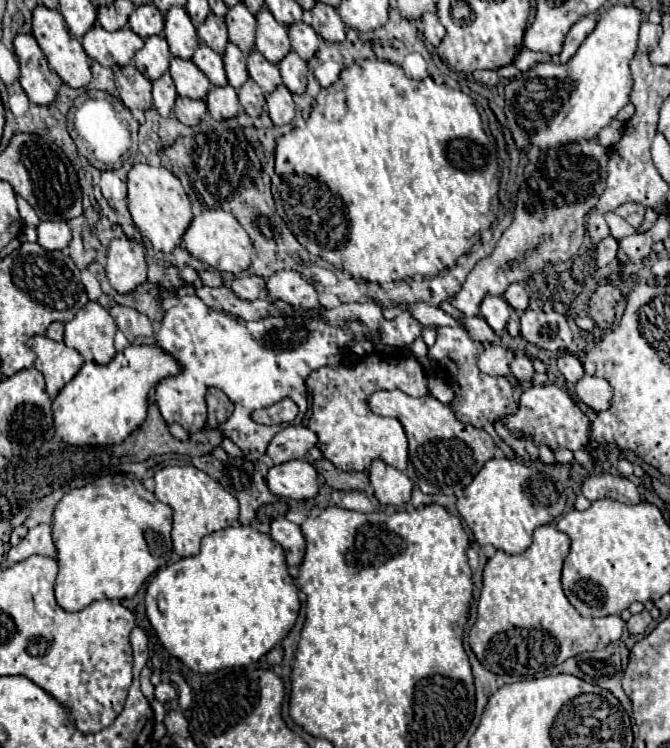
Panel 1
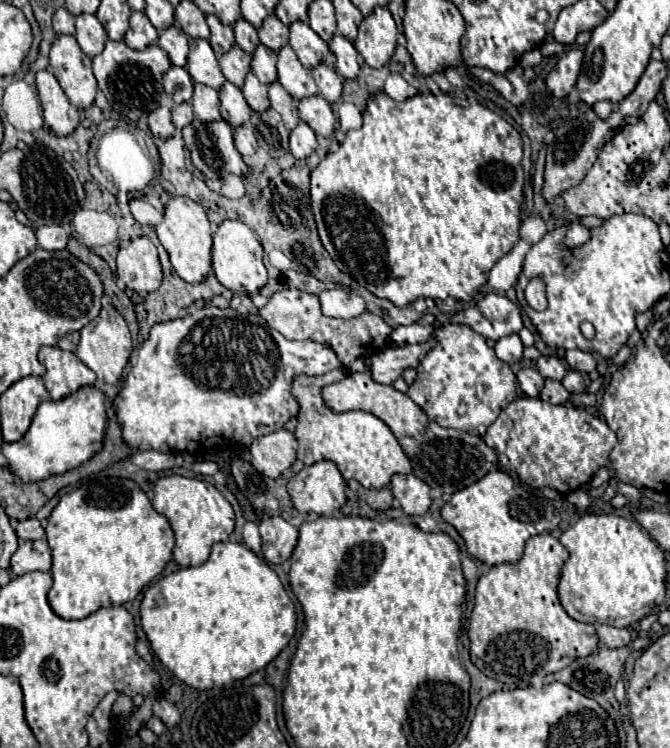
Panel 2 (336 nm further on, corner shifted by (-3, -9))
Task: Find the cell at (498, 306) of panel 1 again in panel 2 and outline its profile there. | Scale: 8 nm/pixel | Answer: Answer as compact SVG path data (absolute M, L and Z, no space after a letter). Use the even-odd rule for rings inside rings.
M517 334L513 336L505 336L501 340L497 340L495 344L495 354L499 360L507 362L507 364L517 364L523 358L523 342Z

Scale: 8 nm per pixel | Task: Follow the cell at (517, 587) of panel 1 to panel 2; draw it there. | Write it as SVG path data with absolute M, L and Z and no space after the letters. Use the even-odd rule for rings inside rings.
M545 532L527 540L517 564L493 566L479 578L467 634L471 640L471 662L485 676L523 688L529 686L539 668L557 672L597 650L595 626L569 618L557 598L557 580L567 558L567 548Z

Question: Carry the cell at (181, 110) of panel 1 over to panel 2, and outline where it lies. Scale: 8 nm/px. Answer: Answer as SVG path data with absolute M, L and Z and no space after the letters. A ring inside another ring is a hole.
M193 120L193 124L189 124L181 130L181 134L183 134L185 146L191 154L193 166L199 172L203 172L205 178L219 180L223 174L235 174L235 176L249 174L249 166L243 162L243 156L237 152L235 144L233 144L233 128L225 120L217 120L217 122L209 122L209 124L201 124L199 120Z

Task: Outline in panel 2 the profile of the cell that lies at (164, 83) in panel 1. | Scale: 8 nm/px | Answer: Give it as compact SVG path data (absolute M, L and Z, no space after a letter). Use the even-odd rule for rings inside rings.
M183 102L183 104L175 106L175 110L173 110L173 124L175 124L179 130L185 128L187 124L191 124L193 118L195 118L195 114L193 114L193 106L191 106L189 102Z

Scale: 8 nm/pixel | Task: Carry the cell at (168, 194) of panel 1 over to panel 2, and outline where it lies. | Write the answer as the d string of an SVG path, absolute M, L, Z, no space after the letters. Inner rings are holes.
M177 196L171 198L169 204L165 206L165 218L157 226L157 236L163 248L169 252L171 264L175 272L189 284L199 284L203 282L209 272L211 272L211 244L213 244L213 234L211 234L211 224L207 220L207 214L201 204L193 202L191 198Z

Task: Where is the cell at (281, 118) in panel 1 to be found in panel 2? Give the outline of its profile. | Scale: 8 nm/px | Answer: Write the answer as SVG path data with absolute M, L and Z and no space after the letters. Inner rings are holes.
M299 122L299 126L291 132L291 154L297 160L305 160L317 150L317 146L315 132L305 122Z

